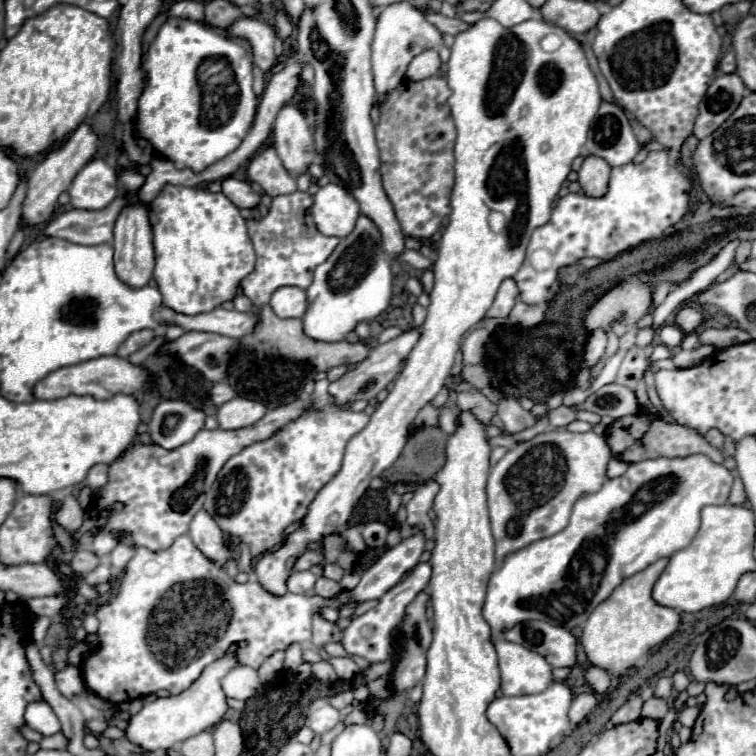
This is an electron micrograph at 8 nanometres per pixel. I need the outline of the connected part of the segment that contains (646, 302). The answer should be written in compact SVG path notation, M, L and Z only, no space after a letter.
M622 281L614 289L610 289L596 305L588 311L584 327L598 329L602 327L610 335L610 323L614 319L622 319L626 325L642 319L652 307L652 287L646 283L632 285L630 281Z

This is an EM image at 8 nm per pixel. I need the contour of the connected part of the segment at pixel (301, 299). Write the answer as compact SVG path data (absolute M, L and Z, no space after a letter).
M278 287L272 293L270 307L278 317L284 317L284 319L302 317L306 307L306 291L298 287Z

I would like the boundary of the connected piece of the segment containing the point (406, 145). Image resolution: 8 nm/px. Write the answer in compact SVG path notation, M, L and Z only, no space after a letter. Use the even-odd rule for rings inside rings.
M428 77L418 83L406 81L394 95L390 95L376 125L384 191L396 211L402 231L414 239L430 239L440 229L442 219L450 213L456 127L446 99L448 85L440 77ZM392 97L398 99L398 103L392 103Z

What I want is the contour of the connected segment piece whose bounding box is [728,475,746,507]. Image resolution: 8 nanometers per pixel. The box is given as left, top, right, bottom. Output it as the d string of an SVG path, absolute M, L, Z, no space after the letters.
M736 475L736 481L734 481L734 487L732 487L732 493L730 493L730 499L728 499L730 505L736 505L736 507L742 507L746 505L746 493L744 493L744 487Z

